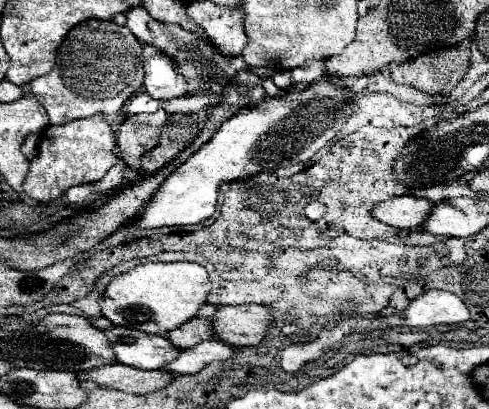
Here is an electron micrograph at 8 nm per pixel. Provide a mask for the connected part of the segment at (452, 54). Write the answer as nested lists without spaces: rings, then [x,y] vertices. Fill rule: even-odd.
[[[462,40],[454,48],[444,48],[438,52],[430,52],[426,56],[420,56],[418,60],[412,60],[410,64],[390,64],[390,76],[396,84],[414,86],[426,94],[450,94],[456,84],[464,78],[470,62],[470,40]]]

